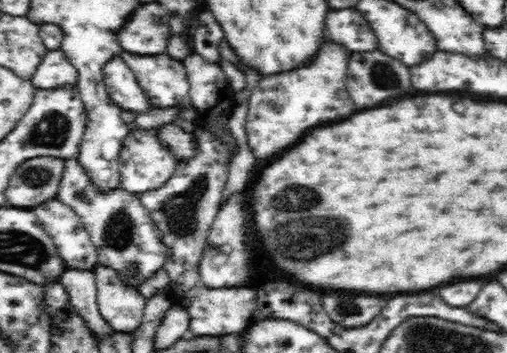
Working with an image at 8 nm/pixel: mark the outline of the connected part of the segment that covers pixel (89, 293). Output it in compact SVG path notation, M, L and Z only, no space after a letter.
M65 269L58 277L58 281L66 288L70 296L70 304L74 306L79 319L84 318L86 325L93 333L97 333L99 337L106 337L114 333L112 327L106 323L100 313L93 271Z

